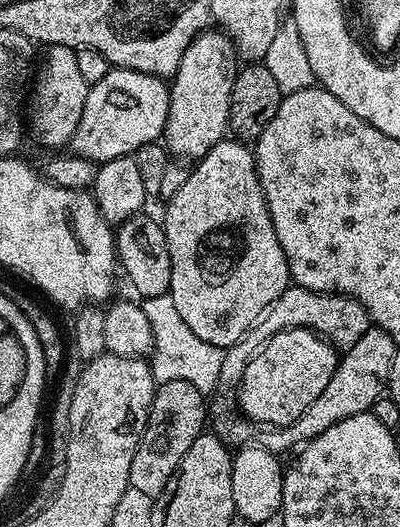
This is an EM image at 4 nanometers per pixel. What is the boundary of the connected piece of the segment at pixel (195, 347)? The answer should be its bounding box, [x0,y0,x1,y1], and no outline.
[139,294,224,396]

